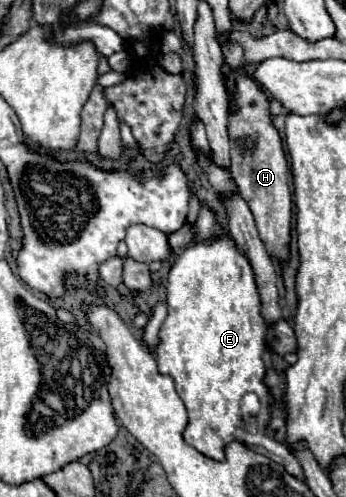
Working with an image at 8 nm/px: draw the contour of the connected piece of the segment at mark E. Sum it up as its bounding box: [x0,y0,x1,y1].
[156,205,306,481]

